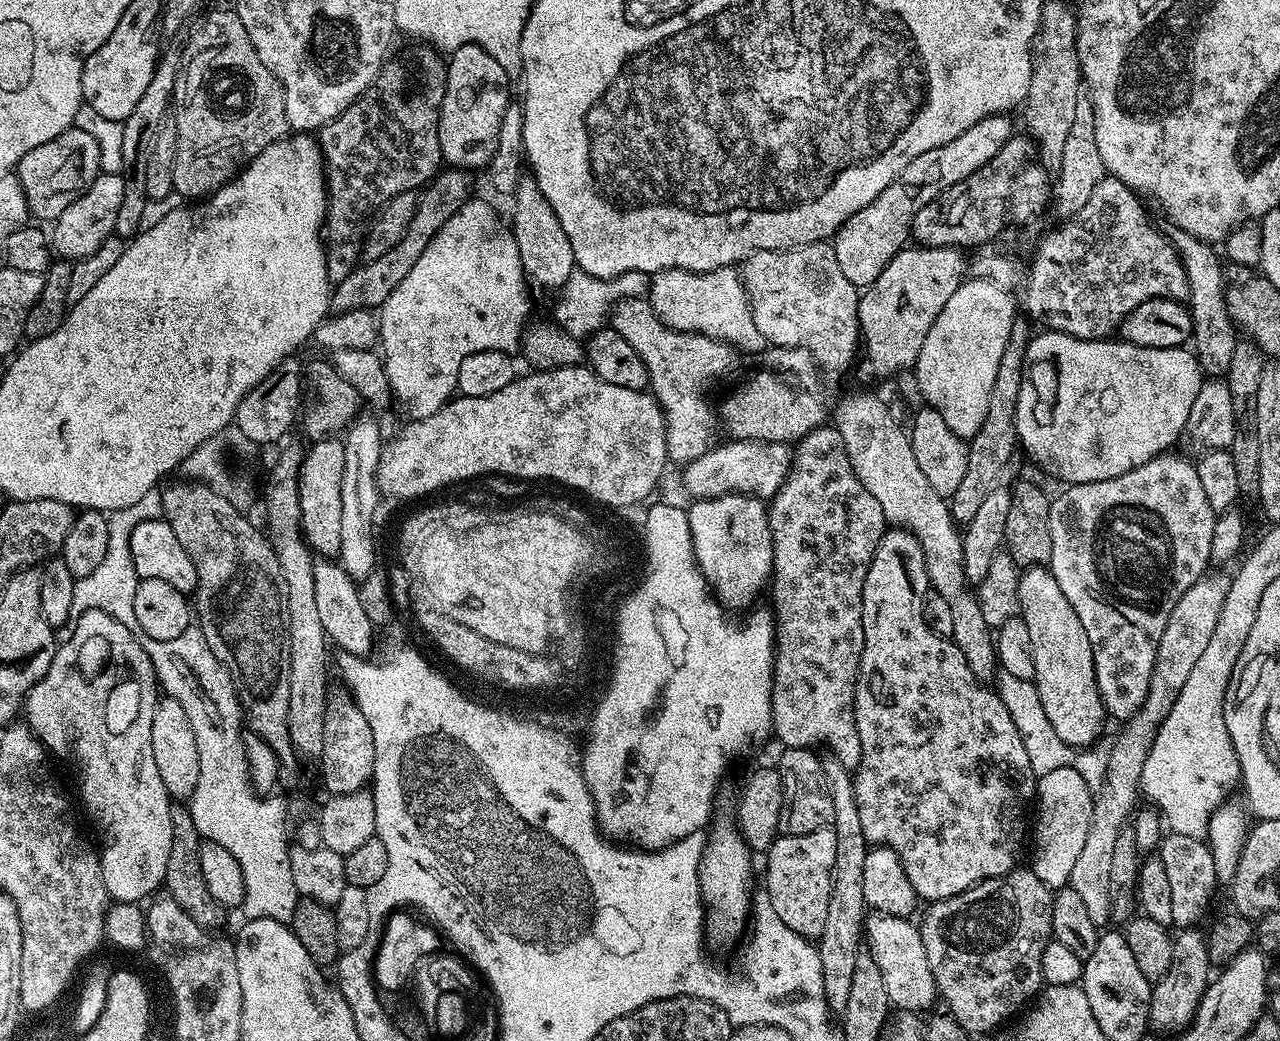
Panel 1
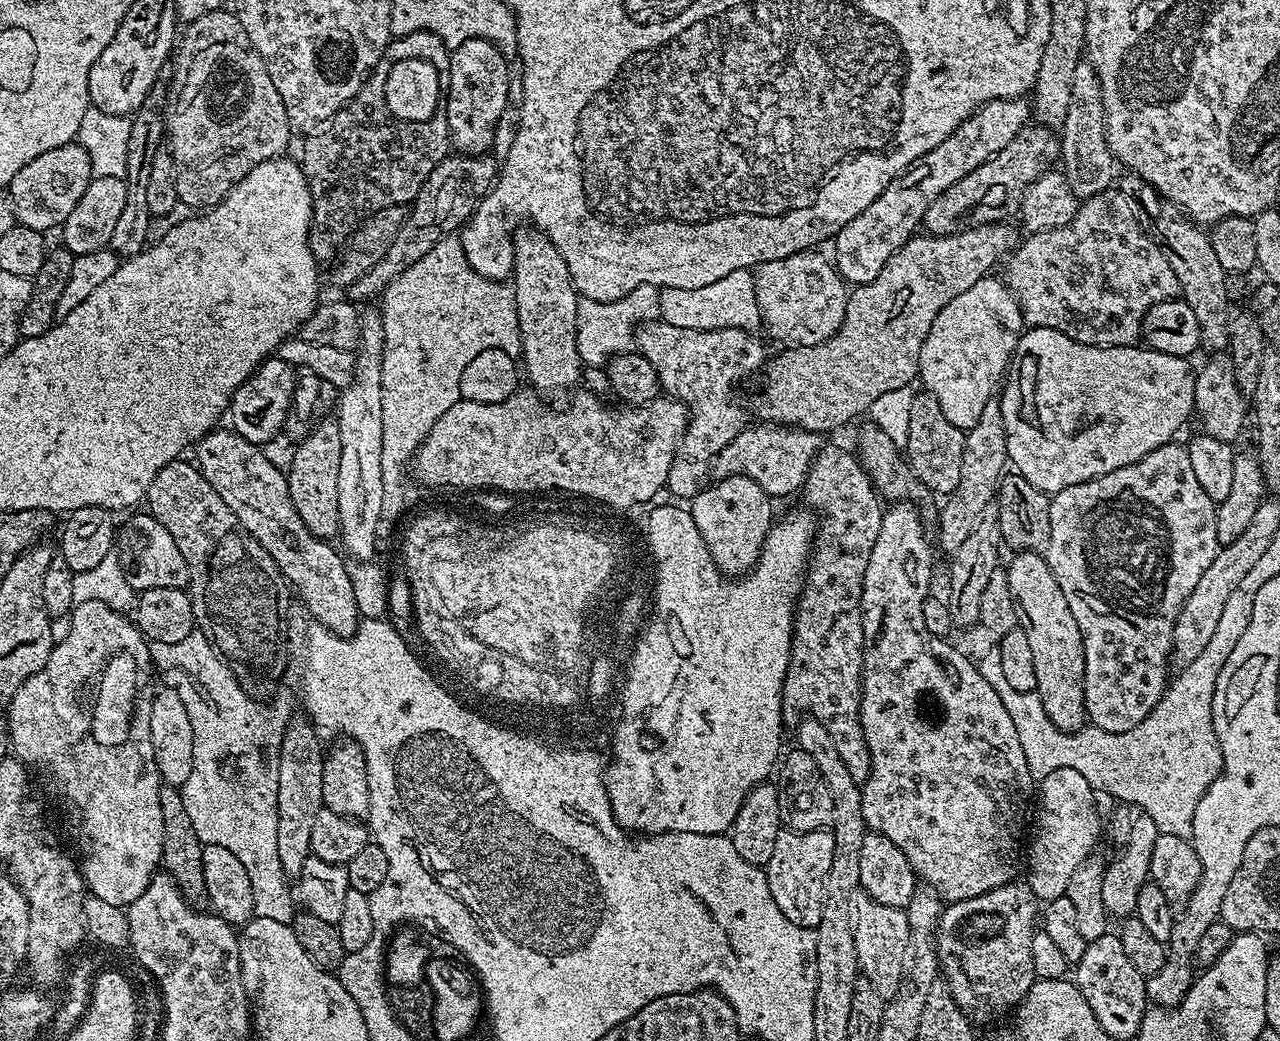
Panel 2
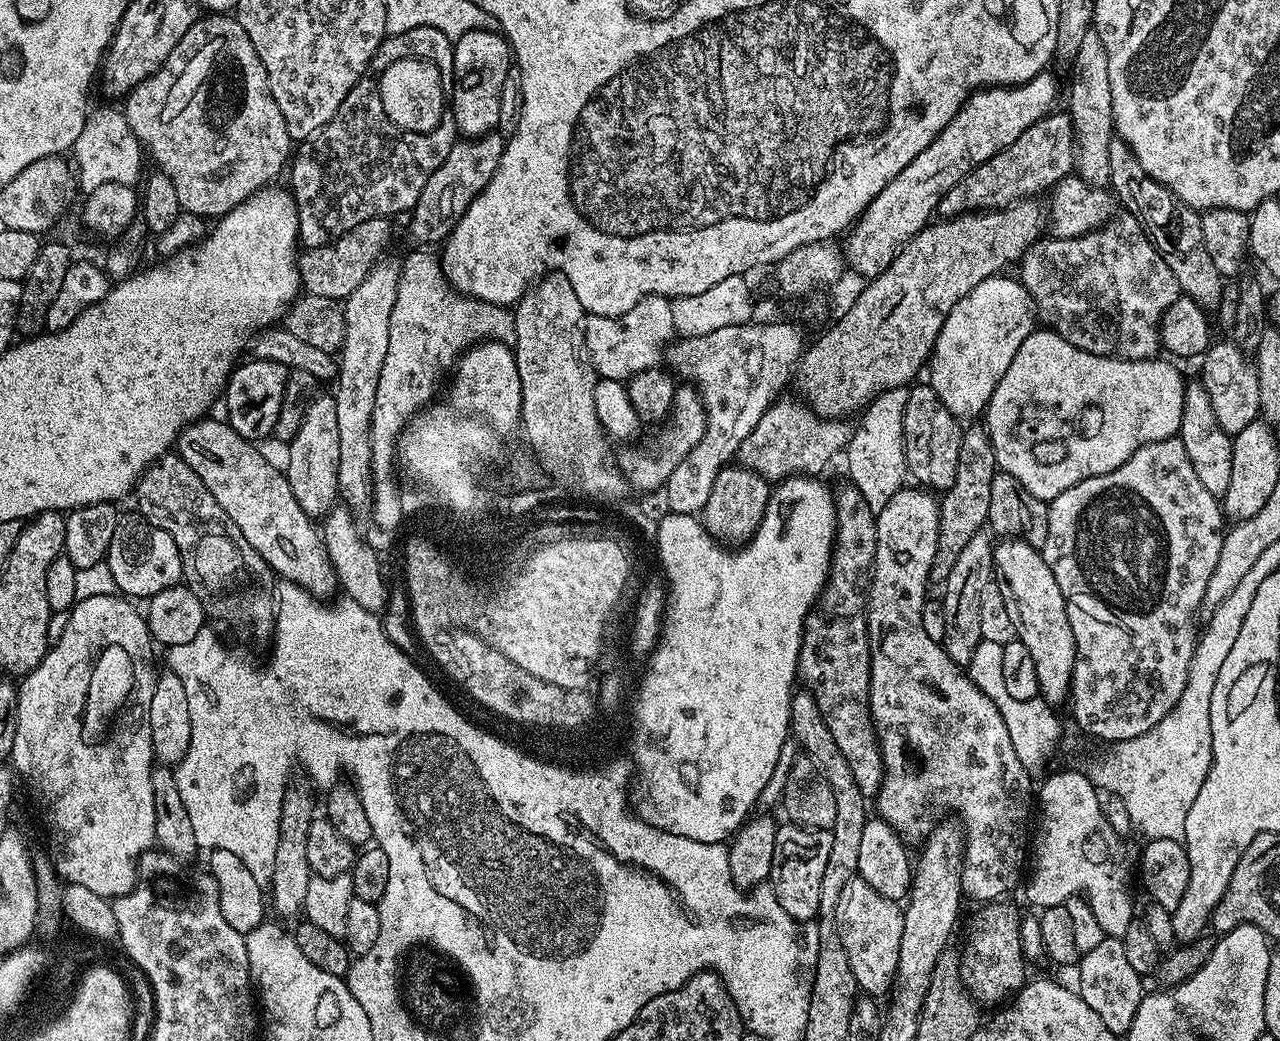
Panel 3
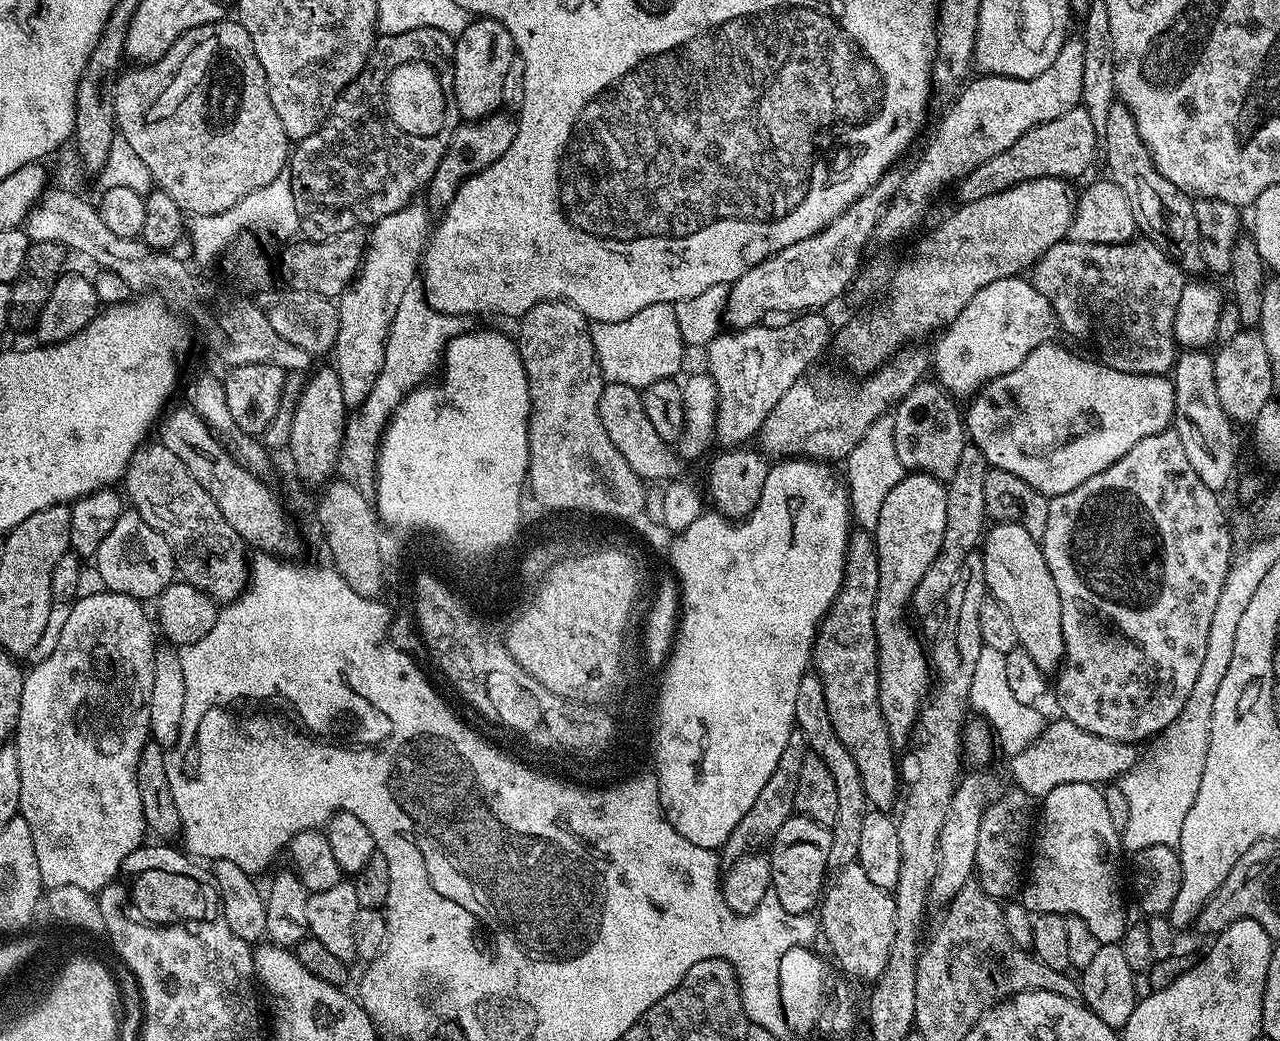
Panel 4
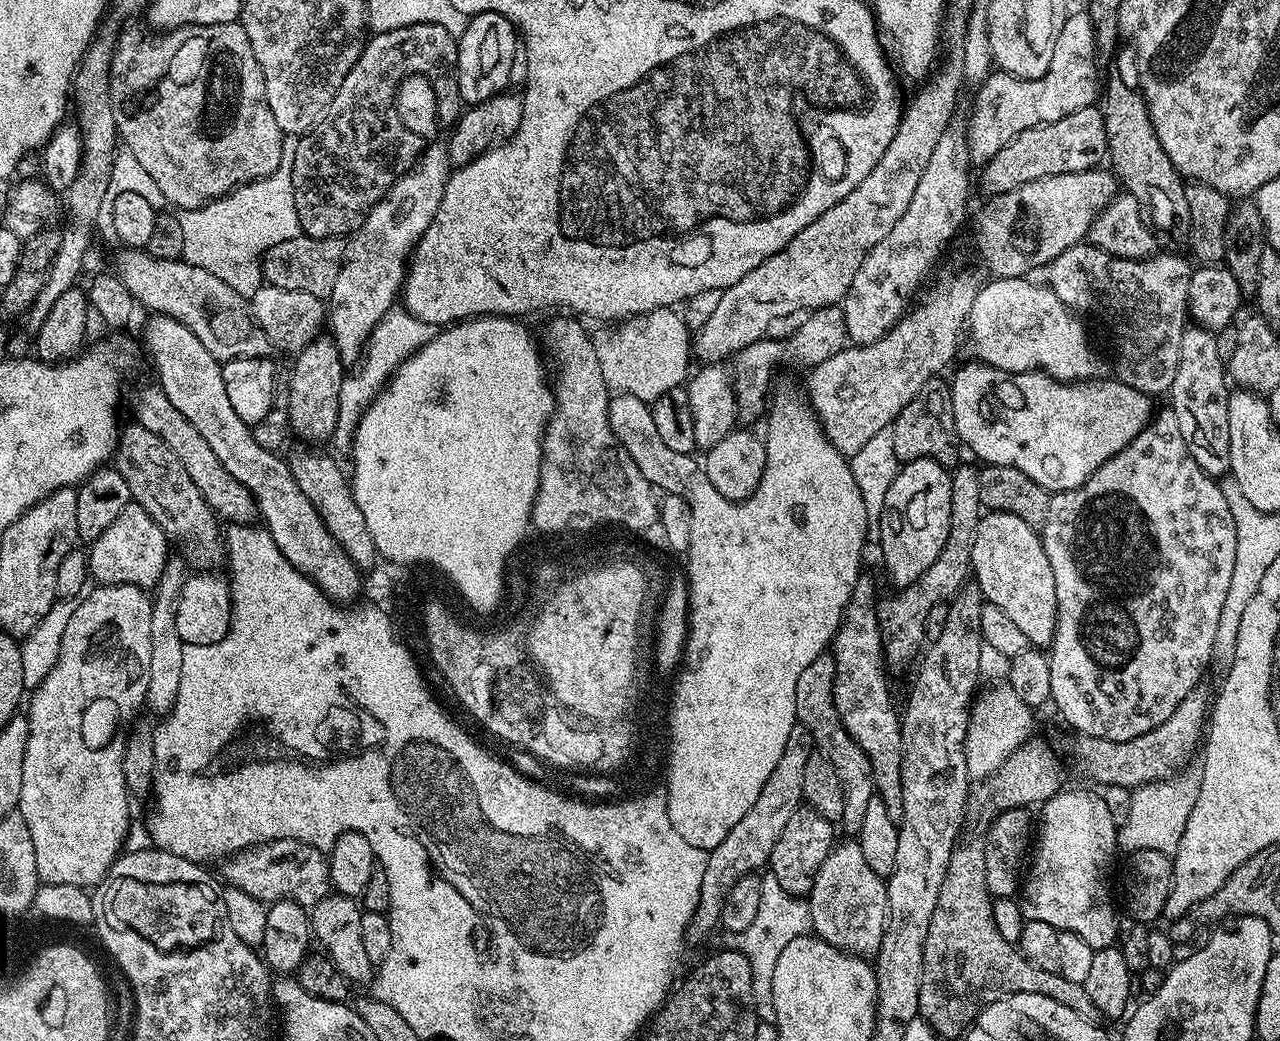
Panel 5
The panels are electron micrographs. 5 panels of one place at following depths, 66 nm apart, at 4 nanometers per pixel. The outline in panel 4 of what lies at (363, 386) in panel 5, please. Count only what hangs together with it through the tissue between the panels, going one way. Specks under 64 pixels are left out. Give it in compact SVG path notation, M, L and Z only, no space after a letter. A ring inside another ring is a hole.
M413 282L402 294L398 314L390 326L388 341L384 347L384 365L372 384L363 404L344 421L344 442L340 446L340 458L336 461L339 479L352 483L364 496L371 497L376 482L376 454L380 437L384 435L392 413L404 397L429 379L428 376L441 363L444 347L456 336L466 331L466 320L462 316L442 314L428 305L424 289Z

